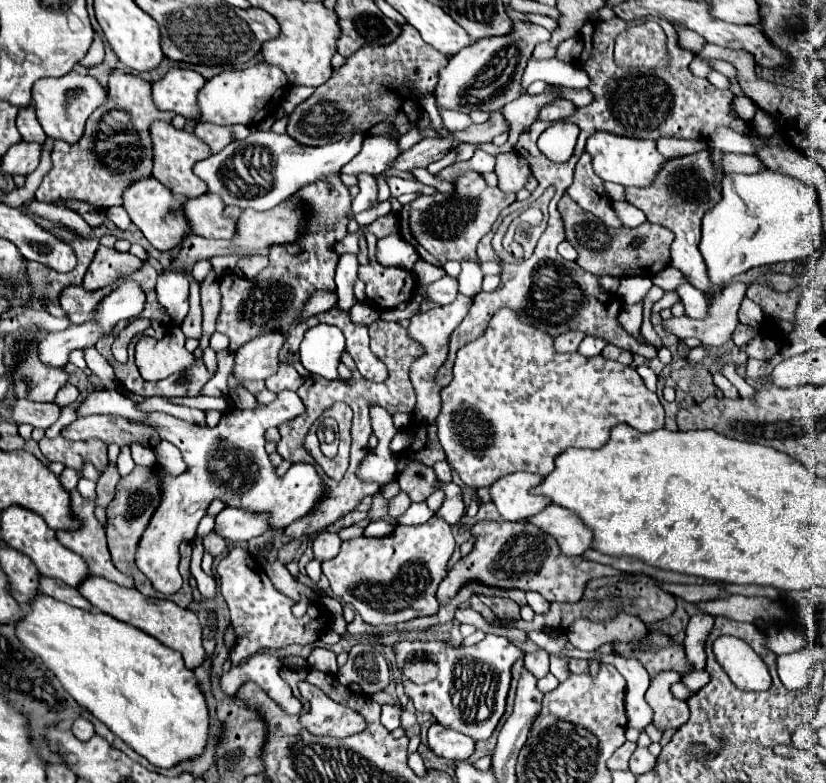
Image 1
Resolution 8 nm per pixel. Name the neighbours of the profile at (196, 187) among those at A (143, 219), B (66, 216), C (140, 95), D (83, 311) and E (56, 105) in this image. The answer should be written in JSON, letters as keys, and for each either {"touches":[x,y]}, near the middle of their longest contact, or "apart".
{"A":{"touches":[167,187]},"B":"apart","C":{"touches":[152,142]},"D":"apart","E":"apart"}

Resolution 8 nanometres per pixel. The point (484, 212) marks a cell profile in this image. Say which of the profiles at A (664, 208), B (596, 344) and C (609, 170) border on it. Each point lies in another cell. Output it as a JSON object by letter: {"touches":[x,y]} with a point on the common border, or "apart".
{"A":"apart","B":"apart","C":"apart"}

